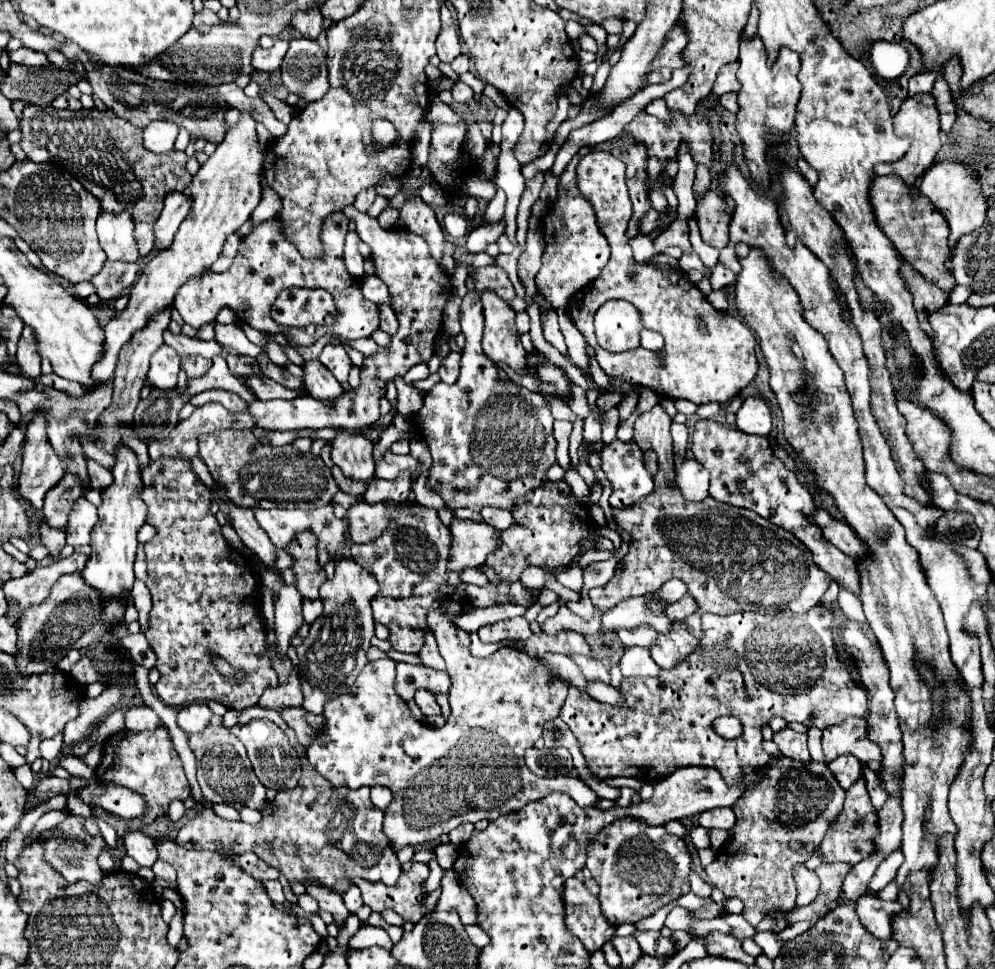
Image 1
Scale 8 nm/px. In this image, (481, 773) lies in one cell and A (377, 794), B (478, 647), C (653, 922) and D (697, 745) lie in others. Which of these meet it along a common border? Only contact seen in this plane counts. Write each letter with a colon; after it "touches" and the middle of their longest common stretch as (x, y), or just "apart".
A: touches (390, 792)
B: touches (482, 657)
C: apart
D: touches (563, 702)

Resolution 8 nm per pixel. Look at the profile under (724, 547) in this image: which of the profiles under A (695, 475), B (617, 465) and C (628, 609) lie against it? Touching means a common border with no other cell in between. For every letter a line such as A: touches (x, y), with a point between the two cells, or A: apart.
A: touches (687, 499)
B: touches (622, 509)
C: touches (609, 610)

